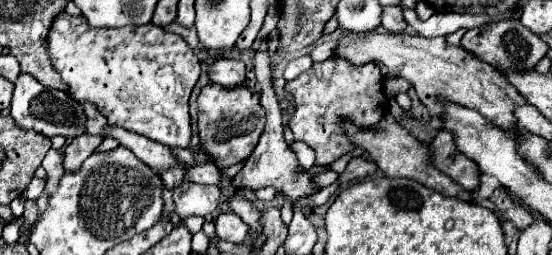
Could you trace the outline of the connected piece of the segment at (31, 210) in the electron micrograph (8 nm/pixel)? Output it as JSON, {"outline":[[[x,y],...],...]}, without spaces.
{"outline":[[[27,199],[25,201],[24,216],[22,216],[22,218],[24,218],[24,224],[22,224],[22,228],[20,228],[20,235],[26,230],[28,224],[32,224],[32,222],[36,220],[36,216],[38,215],[39,210],[36,201]]]}

